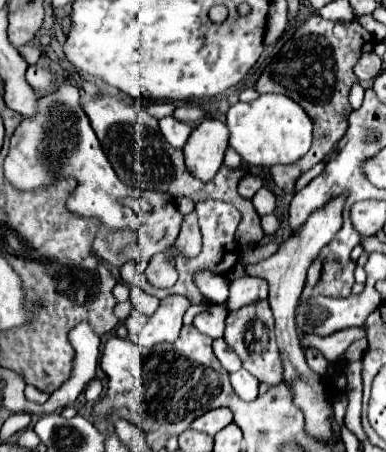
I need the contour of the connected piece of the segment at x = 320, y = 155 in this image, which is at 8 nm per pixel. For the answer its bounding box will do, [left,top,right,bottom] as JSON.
[255,16,365,192]

